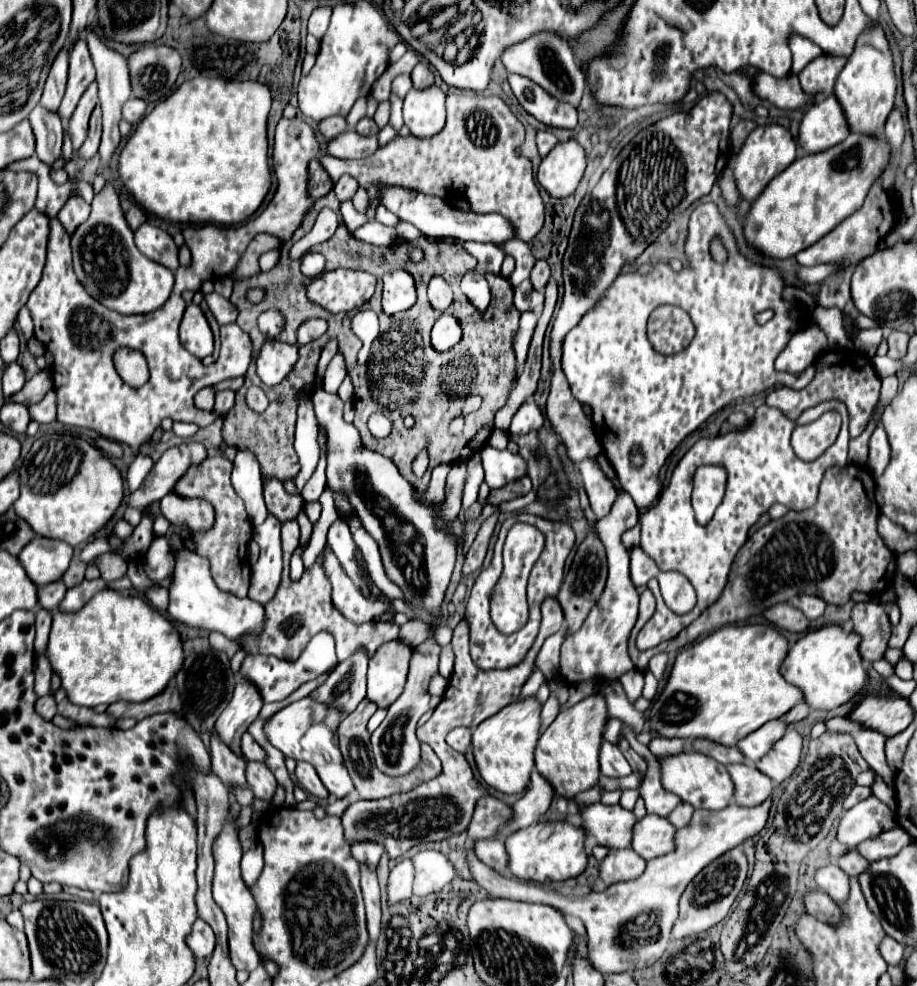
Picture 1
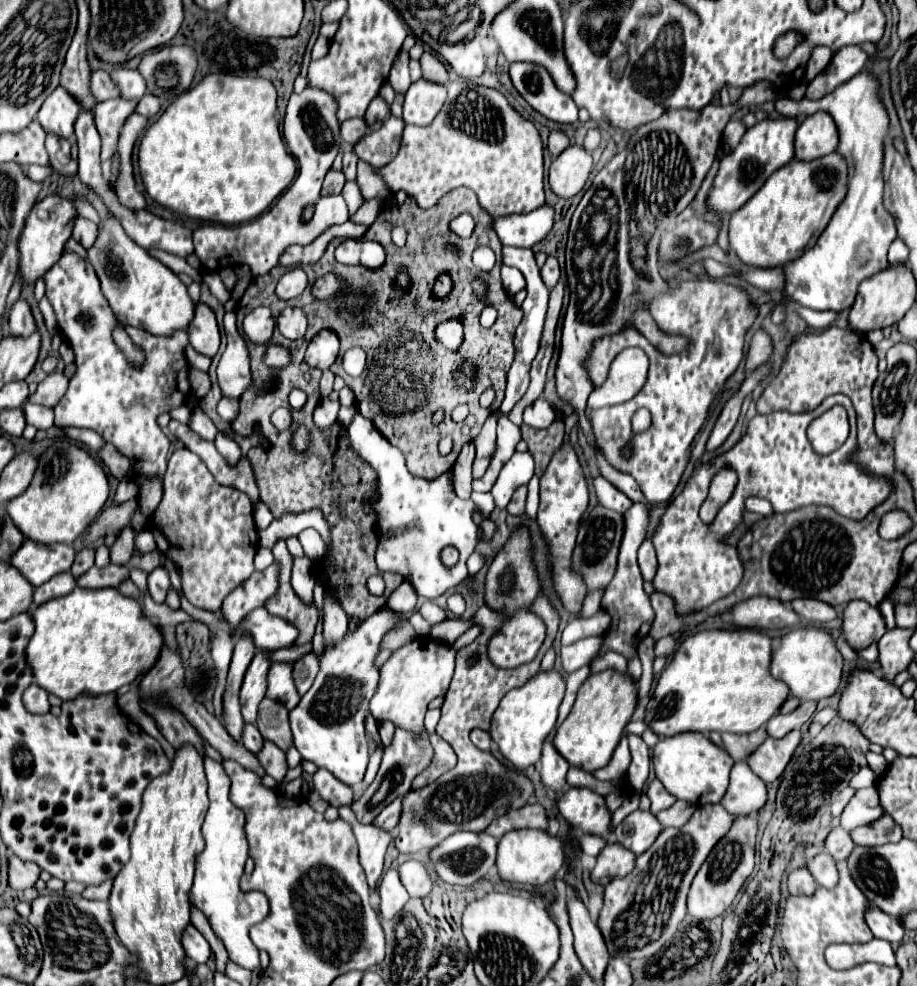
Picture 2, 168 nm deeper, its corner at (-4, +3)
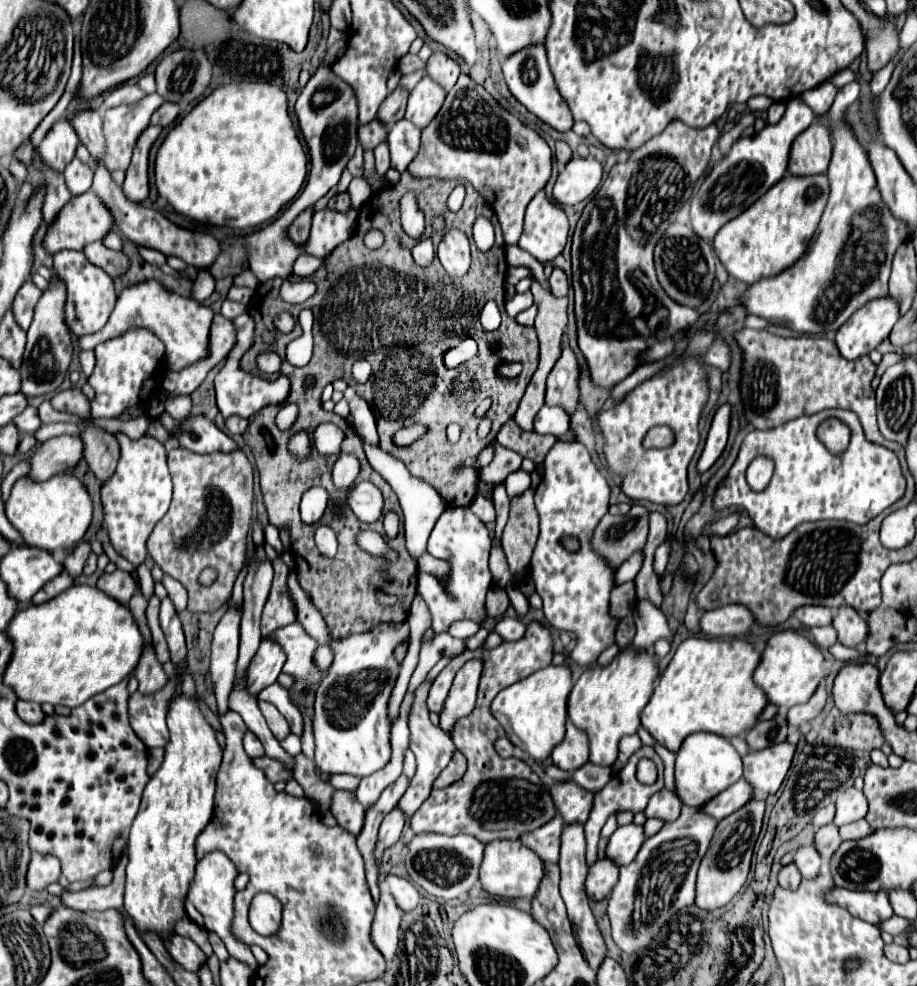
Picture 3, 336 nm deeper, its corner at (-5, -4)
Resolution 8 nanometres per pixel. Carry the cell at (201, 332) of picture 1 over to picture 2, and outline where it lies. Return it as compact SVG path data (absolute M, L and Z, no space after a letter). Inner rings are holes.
M197 304L197 314L189 326L189 342L199 354L209 358L213 358L219 350L221 344L219 326L213 310L207 304Z

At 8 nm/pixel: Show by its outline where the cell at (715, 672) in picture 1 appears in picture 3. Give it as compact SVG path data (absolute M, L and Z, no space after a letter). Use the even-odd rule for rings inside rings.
M690 637L682 641L642 711L642 725L670 751L678 751L682 741L698 731L728 739L750 731L768 705L766 693L754 683L754 669L760 659L762 653L752 643L736 637Z

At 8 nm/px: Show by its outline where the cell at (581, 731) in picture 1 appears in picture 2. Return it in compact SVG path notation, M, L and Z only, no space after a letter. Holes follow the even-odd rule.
M603 670L599 674L589 674L581 684L571 714L561 724L555 736L557 750L569 760L571 766L579 766L587 772L595 772L609 764L621 734L637 708L637 686L629 674L617 670Z

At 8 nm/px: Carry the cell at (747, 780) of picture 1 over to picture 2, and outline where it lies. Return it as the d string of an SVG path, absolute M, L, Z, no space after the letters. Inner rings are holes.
M735 762L731 770L731 782L721 800L721 806L735 816L747 816L757 812L767 800L765 782L761 782L749 768L747 762Z

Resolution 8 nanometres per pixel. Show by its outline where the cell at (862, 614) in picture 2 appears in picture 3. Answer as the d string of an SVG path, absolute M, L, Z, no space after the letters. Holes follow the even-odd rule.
M840 607L832 621L838 631L838 641L846 647L858 647L858 643L866 641L868 621L860 617L860 613L852 607Z

